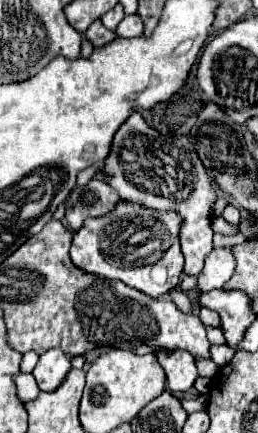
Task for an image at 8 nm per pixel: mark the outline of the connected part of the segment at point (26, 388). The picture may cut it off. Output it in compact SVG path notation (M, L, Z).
M18 374L16 376L16 386L18 386L18 396L20 396L22 402L30 402L40 394L40 388L38 388L32 374Z

